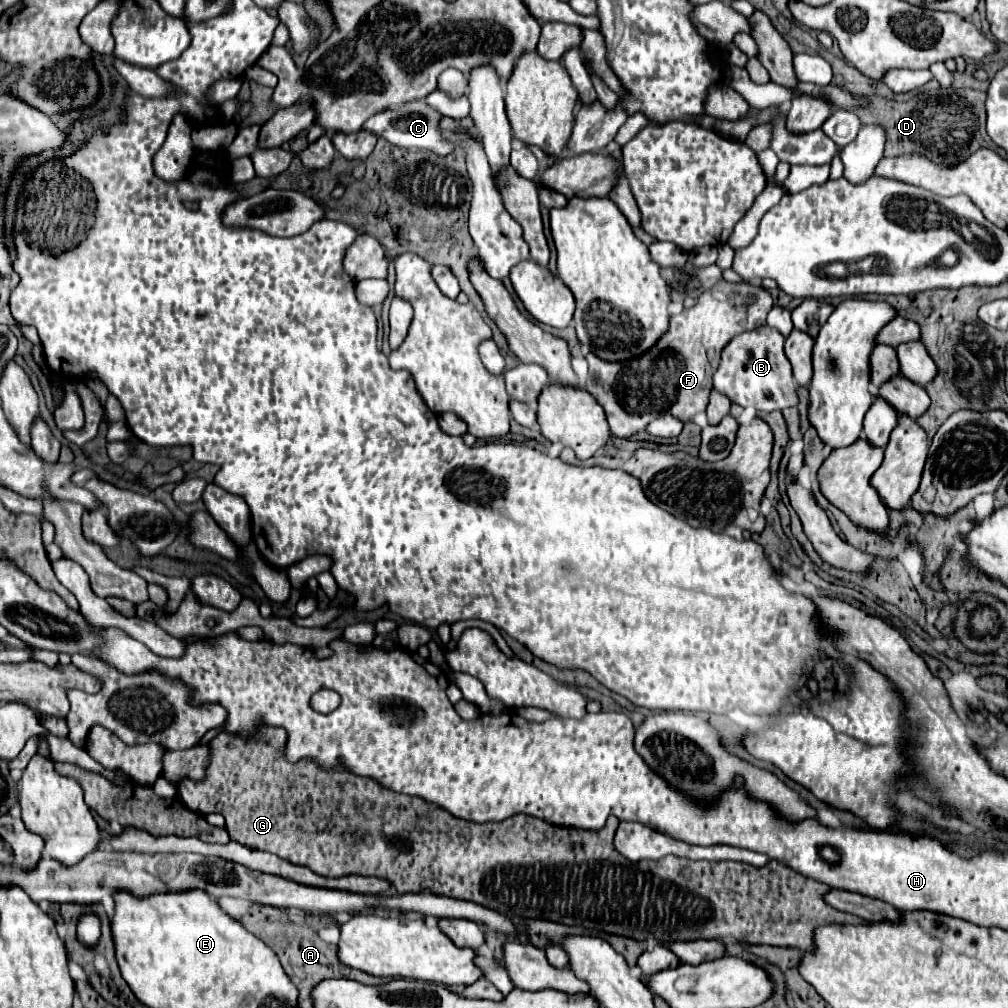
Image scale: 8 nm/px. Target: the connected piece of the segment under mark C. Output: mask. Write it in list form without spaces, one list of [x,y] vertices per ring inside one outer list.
[[[420,99],[420,101],[408,101],[396,109],[384,109],[380,113],[376,113],[372,119],[368,119],[364,123],[364,129],[386,137],[392,145],[396,145],[400,149],[430,151],[438,157],[446,157],[456,149],[456,145],[454,145],[454,141],[448,141],[444,137],[444,133],[440,129],[440,119],[442,119],[442,115],[436,109],[432,109],[430,105],[426,105],[424,99]]]

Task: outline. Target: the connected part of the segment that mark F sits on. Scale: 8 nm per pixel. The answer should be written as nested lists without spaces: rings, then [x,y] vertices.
[[[722,279],[712,289],[704,291],[692,309],[684,309],[680,315],[670,317],[670,331],[642,357],[632,359],[628,363],[608,363],[608,361],[602,361],[596,355],[588,353],[586,359],[590,365],[590,375],[588,375],[586,389],[604,407],[612,435],[630,437],[630,435],[646,429],[652,419],[658,419],[660,415],[666,415],[666,413],[680,419],[682,423],[688,423],[688,421],[692,421],[692,417],[696,413],[706,411],[708,395],[712,389],[712,375],[716,373],[716,367],[720,363],[722,347],[734,335],[764,325],[766,315],[770,313],[772,307],[774,307],[774,301],[766,289],[754,287],[750,283],[728,283]]]

